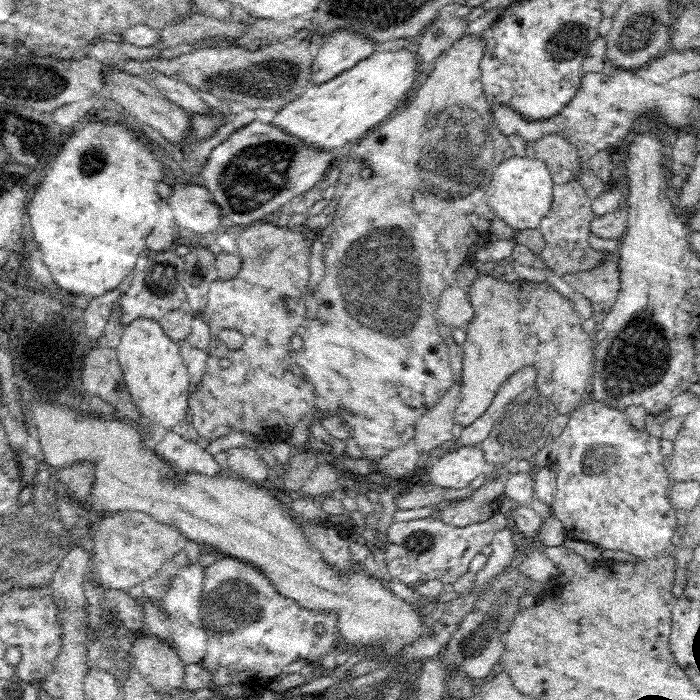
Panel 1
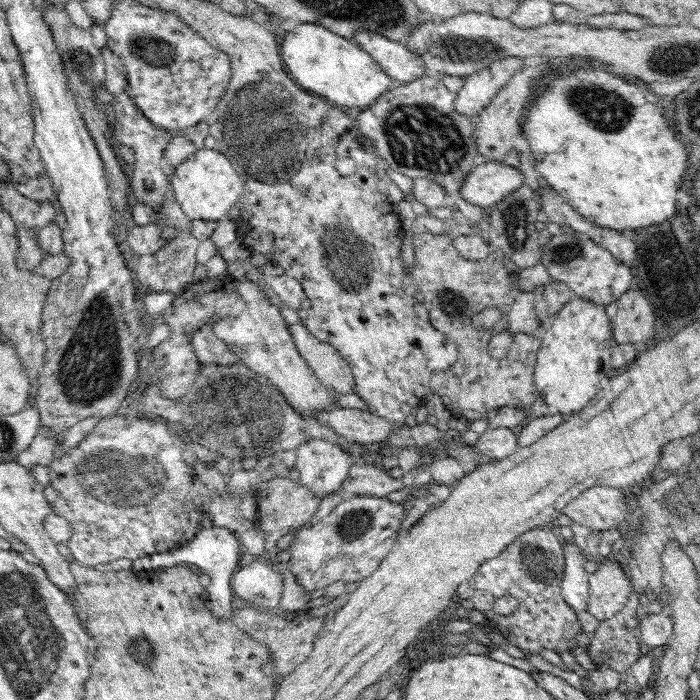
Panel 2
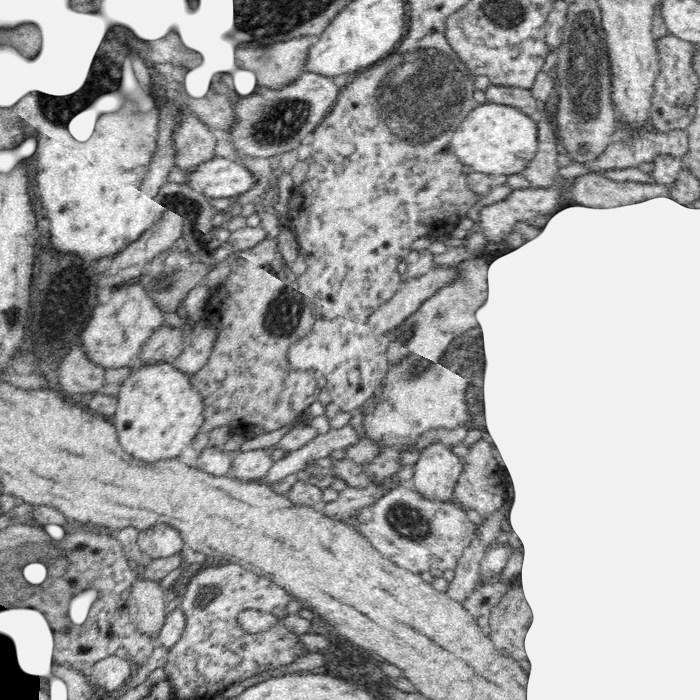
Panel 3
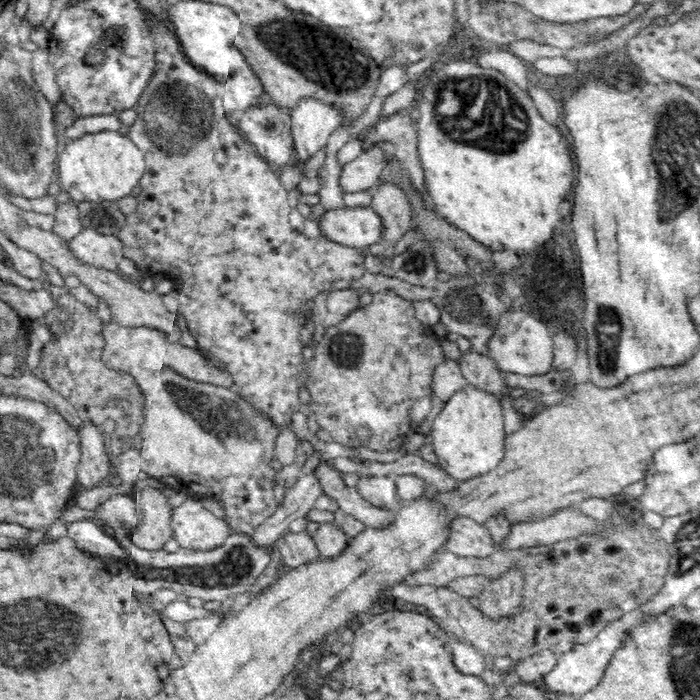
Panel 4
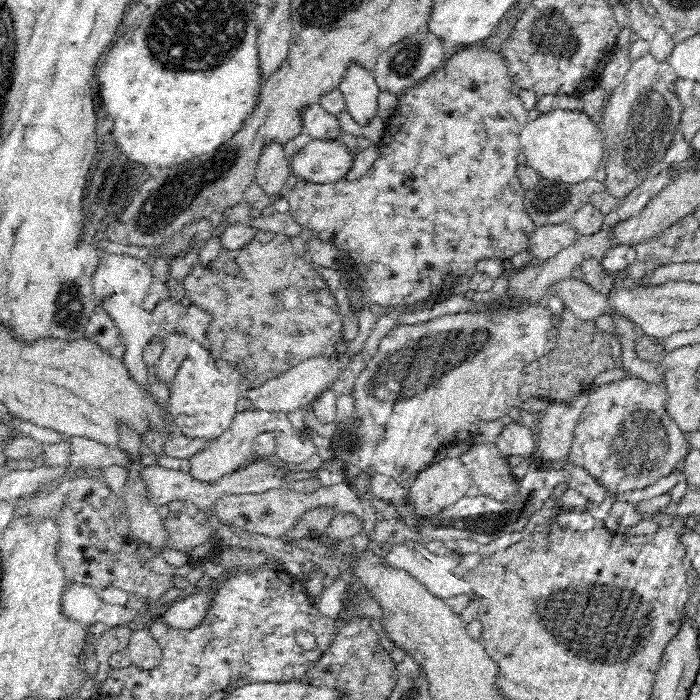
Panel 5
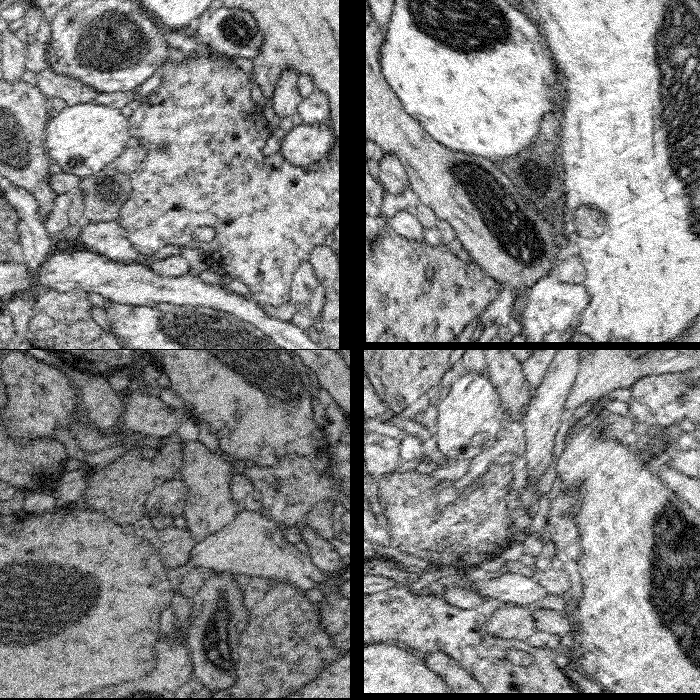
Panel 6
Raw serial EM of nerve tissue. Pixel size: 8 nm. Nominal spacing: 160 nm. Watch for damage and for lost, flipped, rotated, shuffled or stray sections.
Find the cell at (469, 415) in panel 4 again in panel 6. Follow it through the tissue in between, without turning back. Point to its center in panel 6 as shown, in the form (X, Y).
(468, 422)

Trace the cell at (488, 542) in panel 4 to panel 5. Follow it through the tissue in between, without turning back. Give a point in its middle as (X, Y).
(294, 390)

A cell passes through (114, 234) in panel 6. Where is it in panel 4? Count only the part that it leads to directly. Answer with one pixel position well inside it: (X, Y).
(104, 252)

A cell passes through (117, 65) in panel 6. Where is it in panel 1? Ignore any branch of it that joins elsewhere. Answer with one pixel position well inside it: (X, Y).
(533, 57)

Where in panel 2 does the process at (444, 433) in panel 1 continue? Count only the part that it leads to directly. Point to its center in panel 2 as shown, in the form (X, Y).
(330, 370)

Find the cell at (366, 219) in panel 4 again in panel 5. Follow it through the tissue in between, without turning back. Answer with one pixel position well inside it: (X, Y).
(324, 161)

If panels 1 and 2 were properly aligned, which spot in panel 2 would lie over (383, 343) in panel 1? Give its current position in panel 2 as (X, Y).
(366, 318)

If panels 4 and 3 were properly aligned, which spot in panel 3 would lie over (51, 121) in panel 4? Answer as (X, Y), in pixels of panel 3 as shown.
(551, 87)

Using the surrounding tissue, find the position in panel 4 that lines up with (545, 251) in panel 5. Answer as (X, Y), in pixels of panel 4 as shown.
(109, 270)

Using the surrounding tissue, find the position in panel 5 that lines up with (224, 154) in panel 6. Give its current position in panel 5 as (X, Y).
(433, 171)

